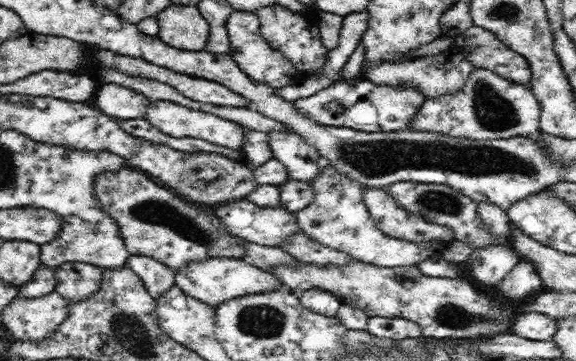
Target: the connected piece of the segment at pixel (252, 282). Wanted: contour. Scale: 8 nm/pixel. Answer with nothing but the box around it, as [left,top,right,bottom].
[174,256,281,306]

